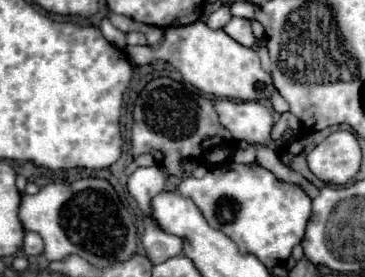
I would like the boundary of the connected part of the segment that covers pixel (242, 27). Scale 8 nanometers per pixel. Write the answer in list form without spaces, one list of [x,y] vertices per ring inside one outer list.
[[[231,18],[229,24],[223,28],[233,40],[237,40],[243,46],[253,46],[255,44],[255,36],[251,32],[251,20],[245,18]]]

